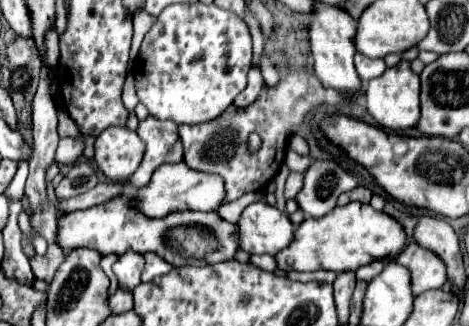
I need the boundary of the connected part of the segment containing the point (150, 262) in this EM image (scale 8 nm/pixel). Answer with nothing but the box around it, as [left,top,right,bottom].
[142,252,174,282]

